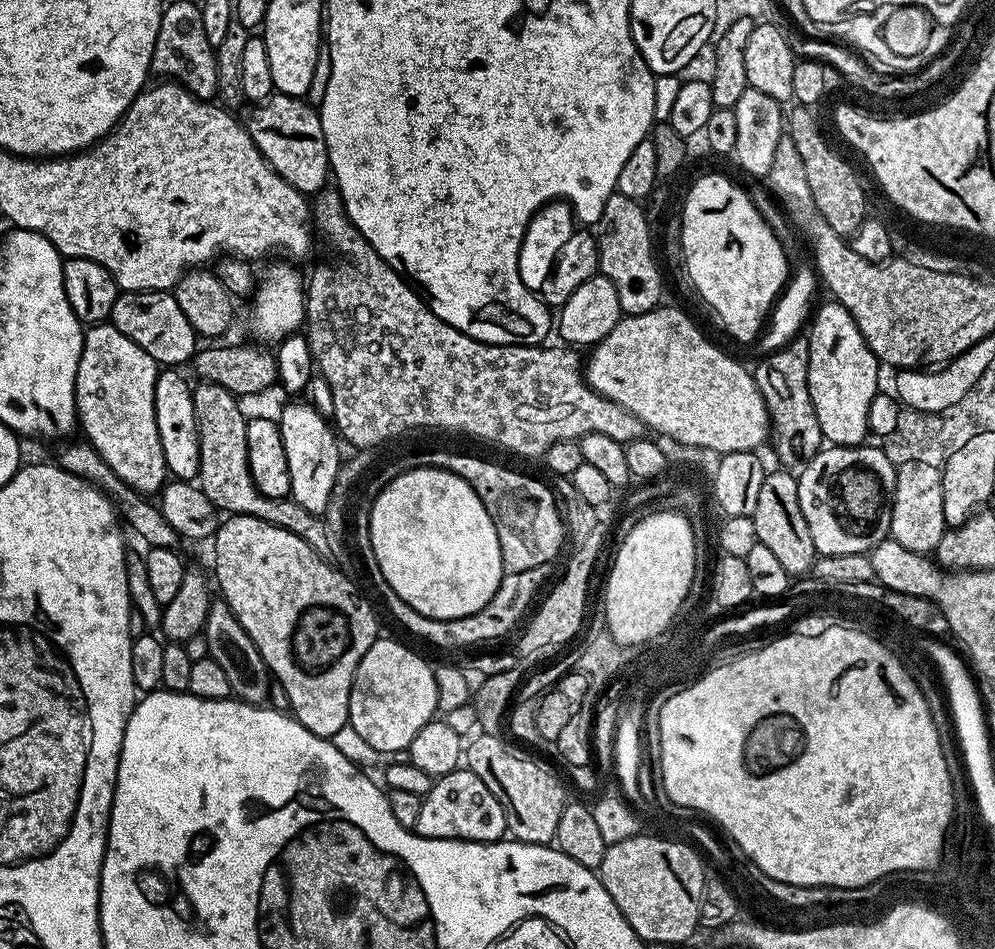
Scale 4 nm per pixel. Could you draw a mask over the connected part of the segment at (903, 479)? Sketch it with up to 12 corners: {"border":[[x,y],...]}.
{"border":[[899,461],[891,539],[932,554],[945,531],[940,470]]}

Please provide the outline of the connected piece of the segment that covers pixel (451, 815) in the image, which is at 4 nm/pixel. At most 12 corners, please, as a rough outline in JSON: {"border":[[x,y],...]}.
{"border":[[461,766],[422,798],[414,831],[490,844],[508,832],[502,802]]}

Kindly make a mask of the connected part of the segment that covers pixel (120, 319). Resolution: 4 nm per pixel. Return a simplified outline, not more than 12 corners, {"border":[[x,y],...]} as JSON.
{"border":[[171,291],[117,295],[110,323],[160,366],[184,366],[196,332]]}

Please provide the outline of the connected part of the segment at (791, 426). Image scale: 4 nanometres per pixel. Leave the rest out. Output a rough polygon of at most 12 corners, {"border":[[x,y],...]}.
{"border":[[808,338],[754,368],[781,465],[822,447],[808,389]]}

